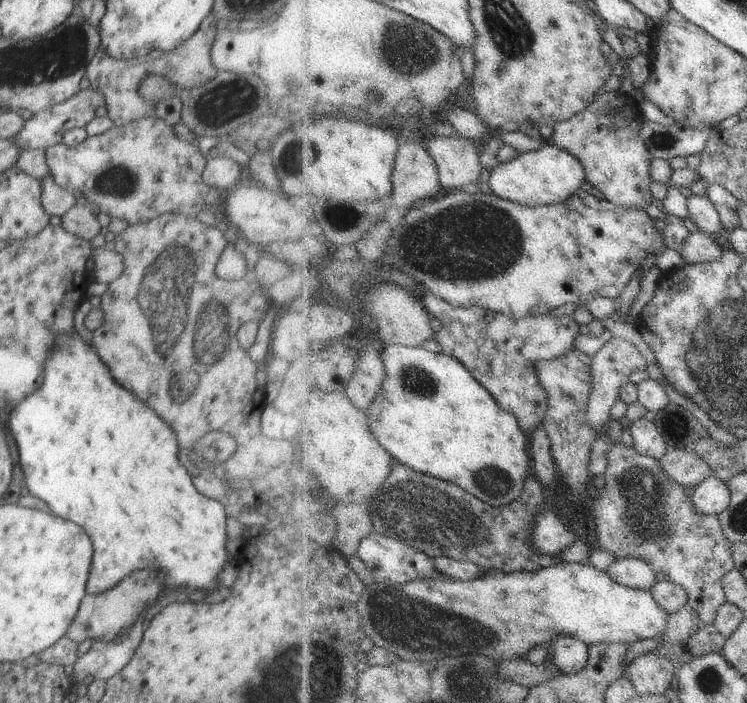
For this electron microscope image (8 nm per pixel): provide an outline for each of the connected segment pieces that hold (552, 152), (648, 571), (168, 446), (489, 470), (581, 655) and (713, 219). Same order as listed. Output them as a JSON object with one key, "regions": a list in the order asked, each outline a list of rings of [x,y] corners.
{"regions":[[[[545,142],[540,150],[524,153],[512,162],[499,165],[492,173],[490,184],[500,198],[536,208],[568,202],[582,190],[587,181],[586,164],[576,154]]],[[[637,557],[617,559],[607,568],[611,578],[629,588],[650,590],[658,583],[658,574],[648,562]]],[[[77,331],[72,334],[64,334],[62,337],[56,338],[56,350],[48,352],[46,358],[46,366],[44,366],[44,380],[38,386],[38,390],[24,398],[18,406],[12,408],[10,418],[8,418],[8,426],[10,432],[16,440],[18,446],[18,462],[24,474],[24,482],[26,488],[30,490],[32,496],[44,500],[50,510],[64,518],[64,520],[72,520],[76,522],[90,538],[92,538],[92,546],[94,546],[94,558],[92,558],[92,574],[88,576],[88,586],[86,592],[88,594],[100,594],[104,590],[110,590],[116,582],[120,582],[124,576],[130,574],[130,564],[132,568],[156,568],[156,570],[164,570],[166,566],[166,574],[168,574],[168,584],[176,584],[176,586],[190,586],[190,588],[198,588],[198,590],[214,590],[216,588],[216,576],[222,570],[222,566],[226,564],[226,532],[224,532],[224,508],[220,502],[204,498],[192,484],[188,472],[180,466],[178,462],[178,444],[176,444],[176,436],[174,432],[168,428],[168,424],[154,412],[150,410],[142,400],[138,400],[132,392],[128,392],[126,388],[122,388],[108,372],[108,368],[100,362],[100,358],[94,350],[92,343],[86,342]]],[[[384,345],[382,354],[384,356],[384,362],[386,362],[388,378],[386,384],[384,384],[383,394],[372,404],[372,408],[369,409],[368,414],[372,418],[372,430],[374,430],[376,438],[380,438],[380,442],[388,446],[388,450],[392,450],[392,454],[398,458],[396,463],[408,464],[414,470],[420,470],[424,474],[432,474],[436,478],[444,478],[448,482],[454,480],[456,484],[464,486],[468,492],[476,494],[478,498],[482,498],[488,505],[496,508],[506,508],[506,506],[512,506],[514,502],[518,502],[524,496],[524,493],[527,492],[528,478],[535,471],[534,456],[532,456],[530,450],[530,440],[528,440],[523,427],[520,426],[516,414],[504,410],[496,401],[495,396],[475,378],[475,375],[458,358],[446,355],[445,353],[436,354],[436,352],[430,352],[430,350],[422,347],[408,347],[405,345]]],[[[562,636],[558,642],[554,642],[556,666],[564,672],[564,675],[576,675],[586,670],[590,660],[590,648],[584,640],[578,640],[574,636]]],[[[708,195],[694,196],[688,199],[689,218],[695,222],[703,231],[715,236],[723,237],[724,222],[722,221],[718,208]]]]}

